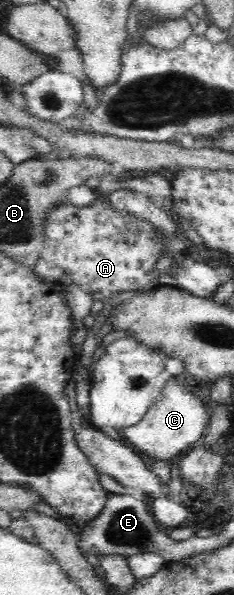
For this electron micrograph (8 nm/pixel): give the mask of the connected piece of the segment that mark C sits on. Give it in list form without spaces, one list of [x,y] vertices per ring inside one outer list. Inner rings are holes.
[[[169,377],[159,399],[150,407],[136,425],[124,427],[123,436],[137,449],[154,456],[158,460],[168,460],[178,456],[184,449],[194,445],[208,425],[209,418],[200,393],[193,388],[186,377]]]

